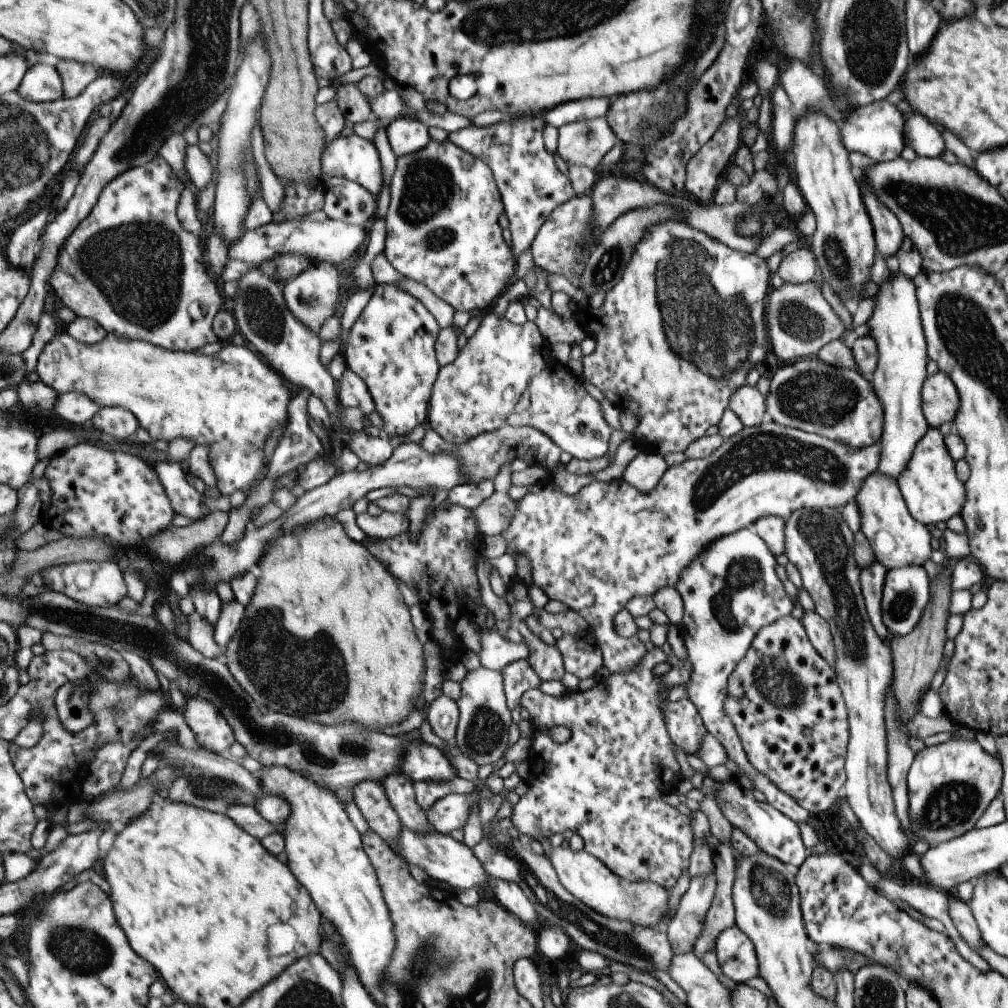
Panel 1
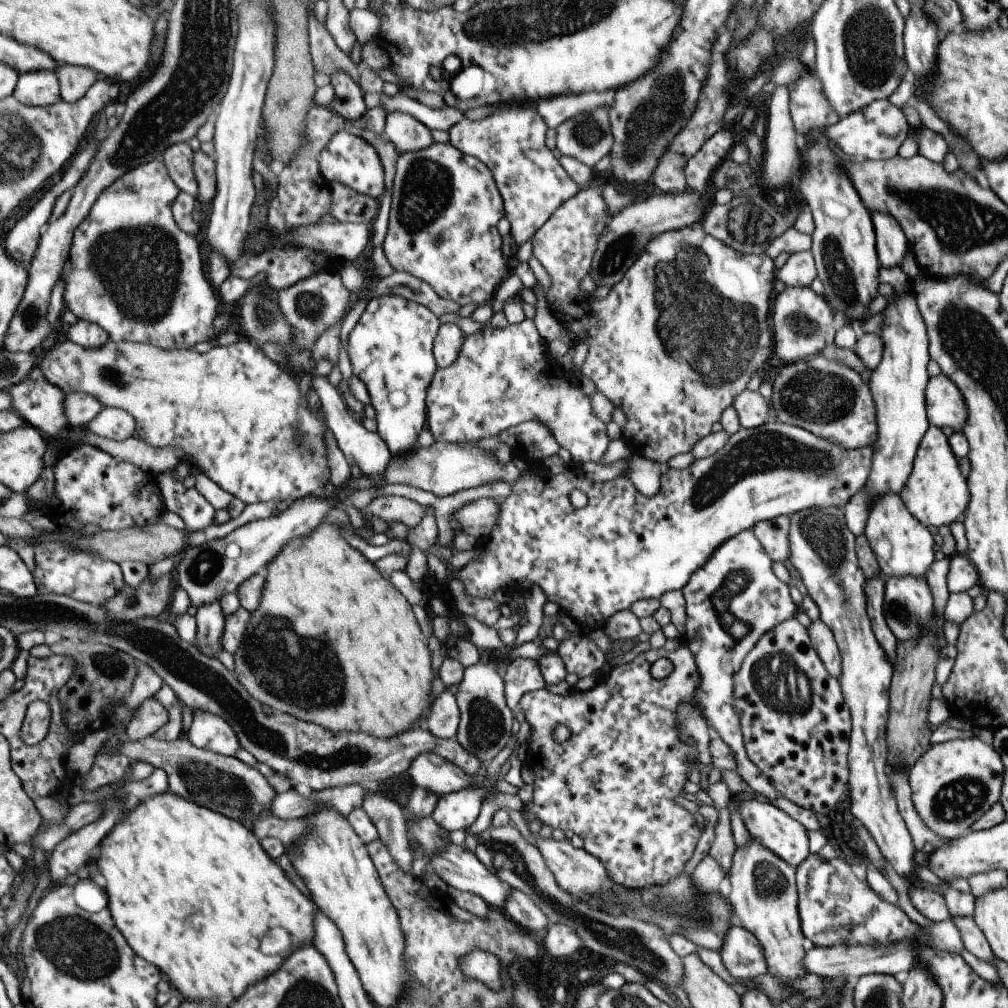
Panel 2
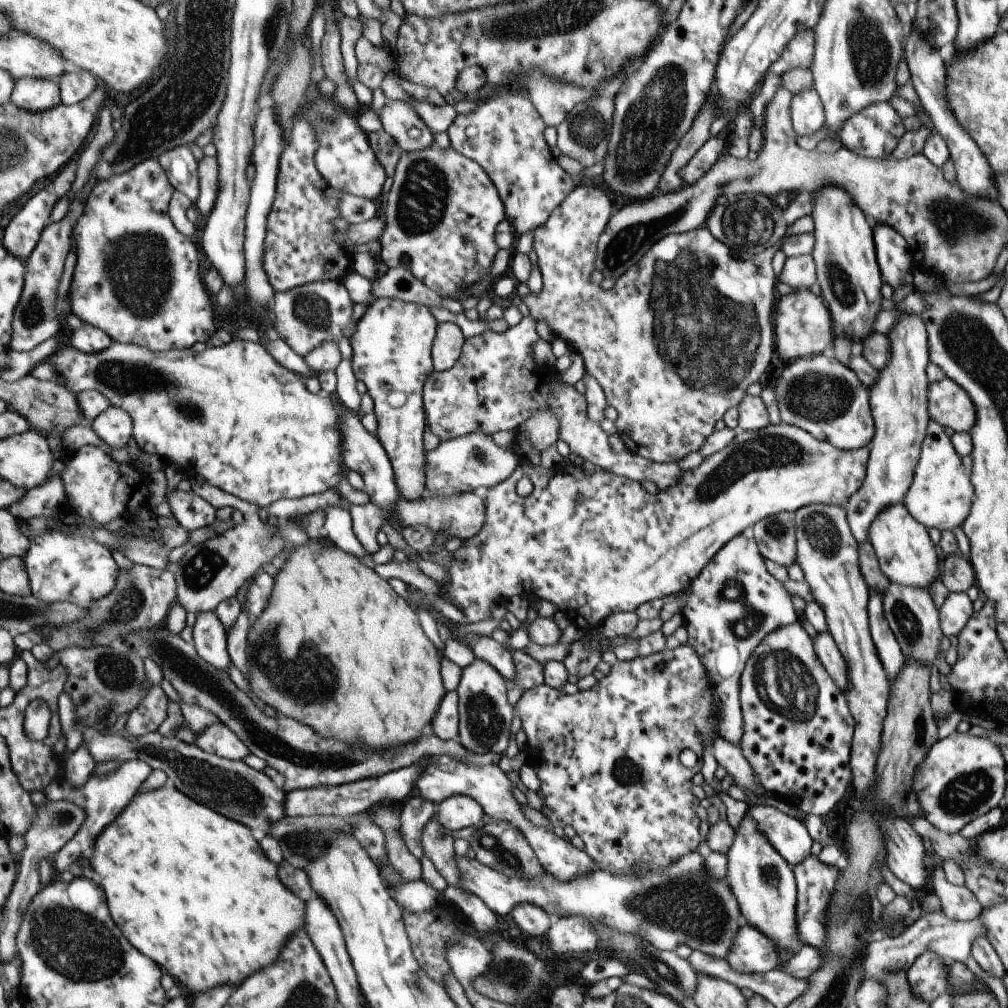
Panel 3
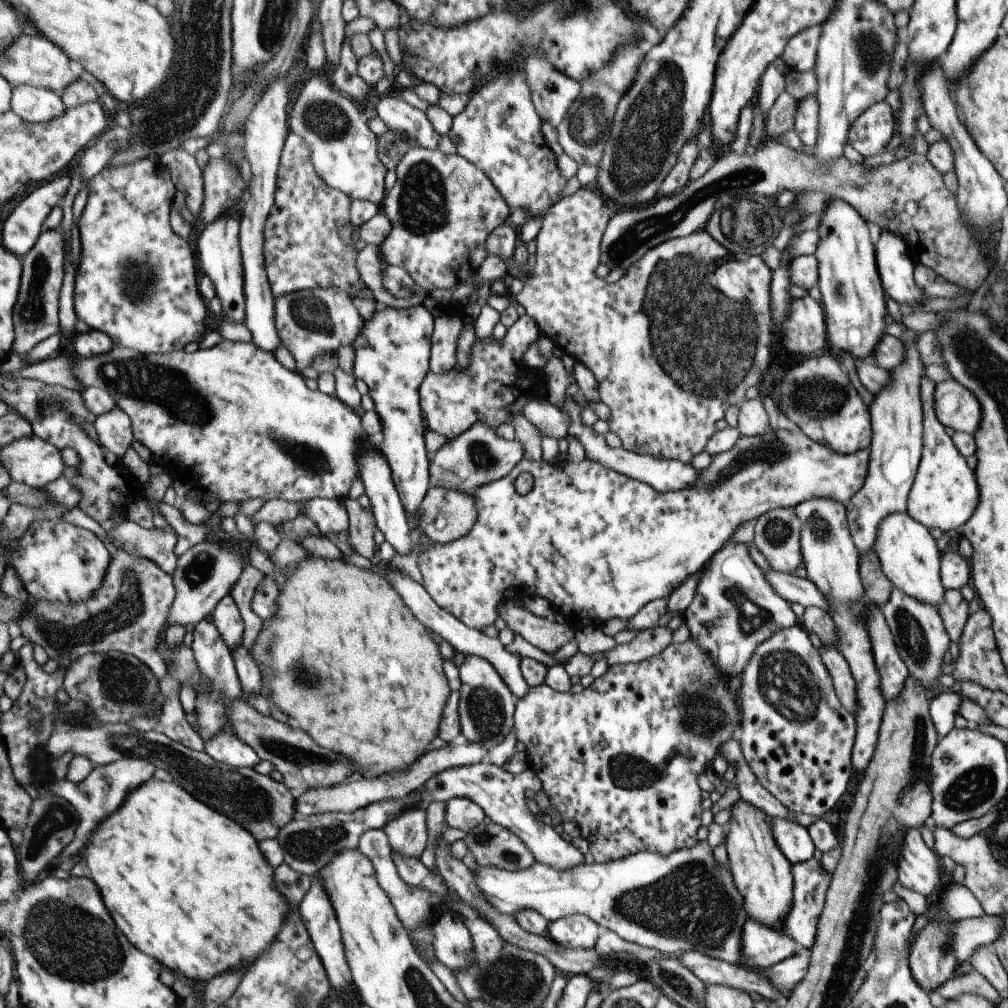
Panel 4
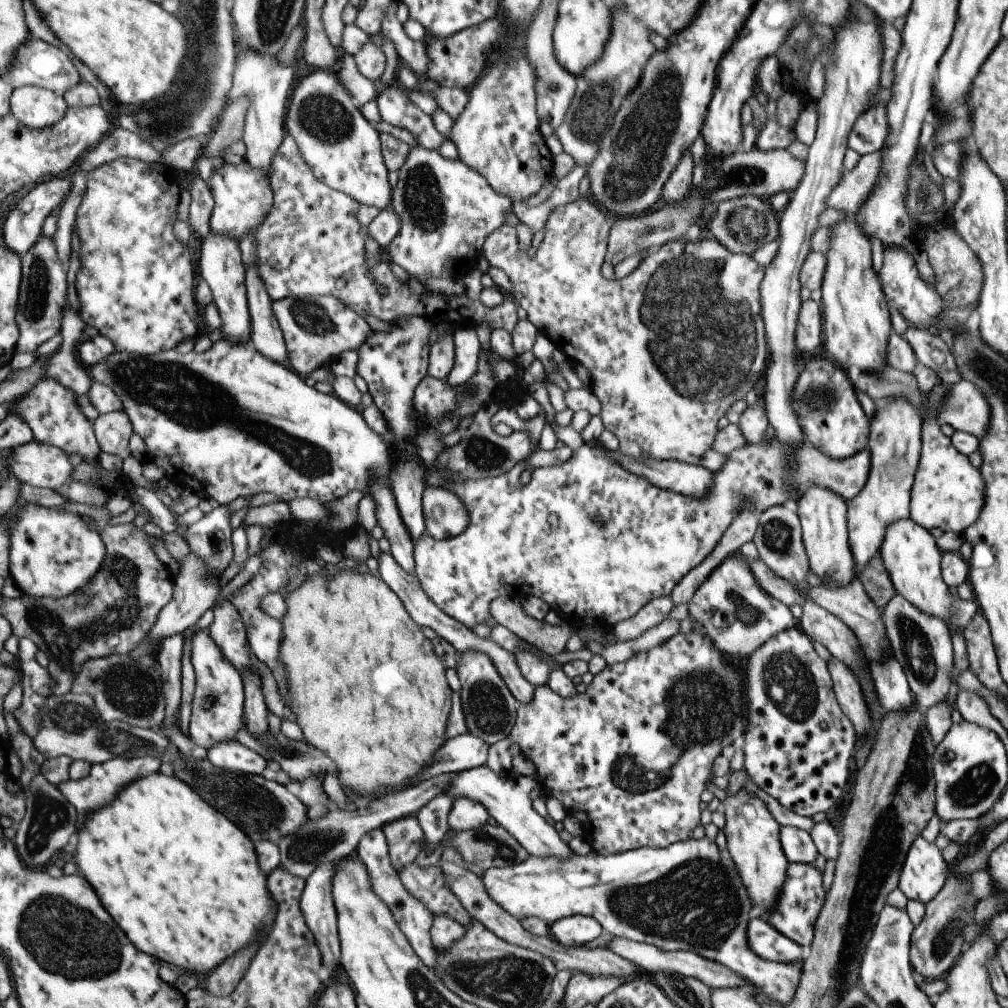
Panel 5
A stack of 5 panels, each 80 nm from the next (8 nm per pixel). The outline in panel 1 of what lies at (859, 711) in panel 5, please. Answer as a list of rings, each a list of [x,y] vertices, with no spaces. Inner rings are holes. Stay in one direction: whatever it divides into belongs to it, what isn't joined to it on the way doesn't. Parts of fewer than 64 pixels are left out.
[[[814,610],[803,611],[800,619],[803,630],[821,658],[833,669],[834,644],[828,624],[824,618],[821,618]]]

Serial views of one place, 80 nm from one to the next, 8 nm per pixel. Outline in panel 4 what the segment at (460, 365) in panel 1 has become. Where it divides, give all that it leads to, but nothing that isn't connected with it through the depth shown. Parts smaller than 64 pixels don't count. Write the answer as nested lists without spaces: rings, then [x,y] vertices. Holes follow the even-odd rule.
[[[528,314],[521,315],[519,320],[507,329],[502,341],[497,341],[492,336],[477,339],[472,348],[470,365],[464,371],[460,371],[457,366],[446,373],[434,373],[431,370],[420,388],[421,406],[428,428],[448,439],[455,439],[474,424],[485,423],[497,430],[502,424],[511,422],[513,416],[523,414],[528,402],[537,399],[530,391],[533,371],[523,362],[523,358],[529,350],[529,345],[536,342],[539,333],[536,321]],[[565,394],[563,405],[558,409],[568,416],[567,435],[569,434],[569,436],[573,436],[573,438],[579,441],[579,444],[583,447],[584,456],[589,460],[597,461],[601,466],[617,471],[617,474],[622,474],[643,484],[648,484],[658,493],[676,491],[685,487],[689,488],[699,476],[698,472],[689,463],[683,464],[675,459],[655,458],[651,455],[636,453],[635,451],[627,451],[623,447],[611,448],[605,442],[606,438],[602,434],[596,434],[590,426],[584,425],[584,422],[580,419],[583,408],[571,395]]]

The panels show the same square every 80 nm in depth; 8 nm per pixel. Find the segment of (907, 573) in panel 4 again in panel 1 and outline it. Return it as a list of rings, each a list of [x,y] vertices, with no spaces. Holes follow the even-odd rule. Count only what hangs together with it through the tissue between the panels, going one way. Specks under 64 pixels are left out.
[[[875,470],[859,485],[853,502],[860,516],[860,531],[865,535],[874,558],[888,571],[905,565],[925,564],[931,547],[931,532],[924,524],[913,520],[906,509],[896,480]]]

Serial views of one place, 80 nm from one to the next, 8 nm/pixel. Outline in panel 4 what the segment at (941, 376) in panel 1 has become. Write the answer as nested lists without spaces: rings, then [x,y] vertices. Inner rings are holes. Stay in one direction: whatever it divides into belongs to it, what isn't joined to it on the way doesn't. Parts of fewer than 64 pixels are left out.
[[[955,379],[934,384],[932,407],[939,424],[971,436],[977,431],[981,408],[975,396]]]

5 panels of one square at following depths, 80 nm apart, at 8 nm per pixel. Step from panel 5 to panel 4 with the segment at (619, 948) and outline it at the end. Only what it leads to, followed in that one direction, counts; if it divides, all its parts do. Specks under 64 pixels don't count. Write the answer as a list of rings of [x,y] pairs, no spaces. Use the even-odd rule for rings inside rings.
[[[697,951],[683,952],[677,958],[695,978],[706,986],[727,986],[751,994],[759,994],[766,1001],[786,1000],[790,992],[779,994],[761,974],[748,971],[723,960],[717,960]]]

